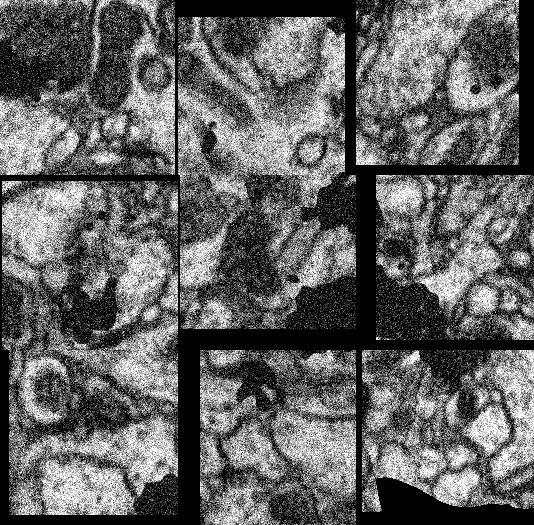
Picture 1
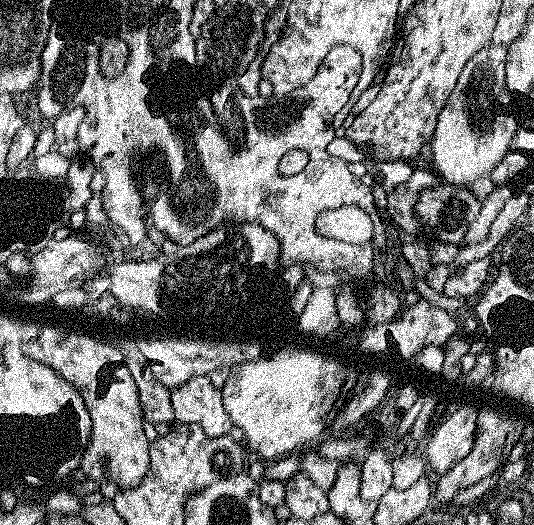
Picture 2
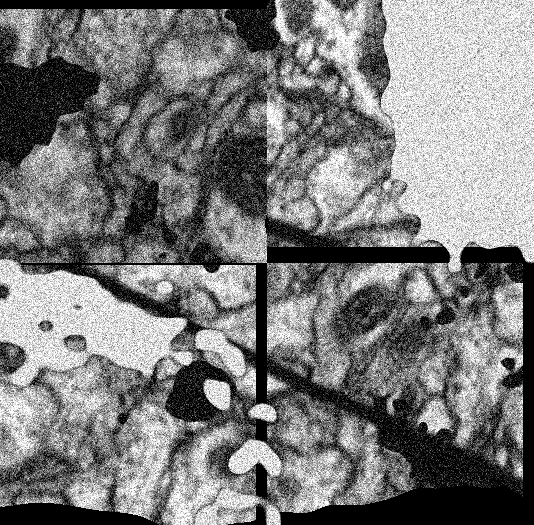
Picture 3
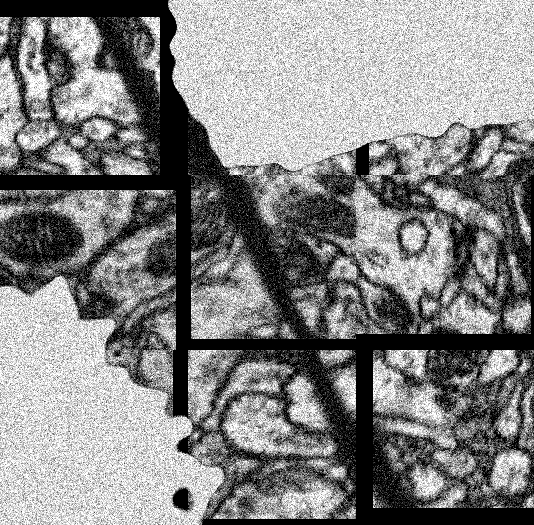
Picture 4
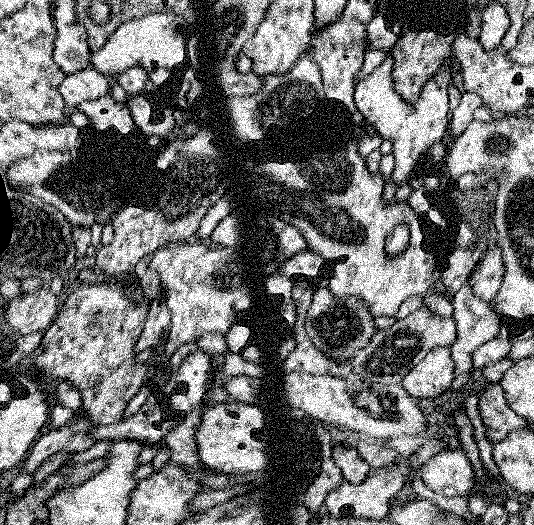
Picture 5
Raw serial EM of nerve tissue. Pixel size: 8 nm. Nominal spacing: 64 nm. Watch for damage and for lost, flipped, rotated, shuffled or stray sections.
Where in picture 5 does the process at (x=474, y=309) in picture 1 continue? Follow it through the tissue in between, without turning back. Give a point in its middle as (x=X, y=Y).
(x=432, y=377)

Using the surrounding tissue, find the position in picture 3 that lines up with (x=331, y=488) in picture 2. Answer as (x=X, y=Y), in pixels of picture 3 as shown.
(x=334, y=423)

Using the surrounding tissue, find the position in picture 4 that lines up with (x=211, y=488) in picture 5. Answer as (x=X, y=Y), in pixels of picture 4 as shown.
(x=230, y=472)

